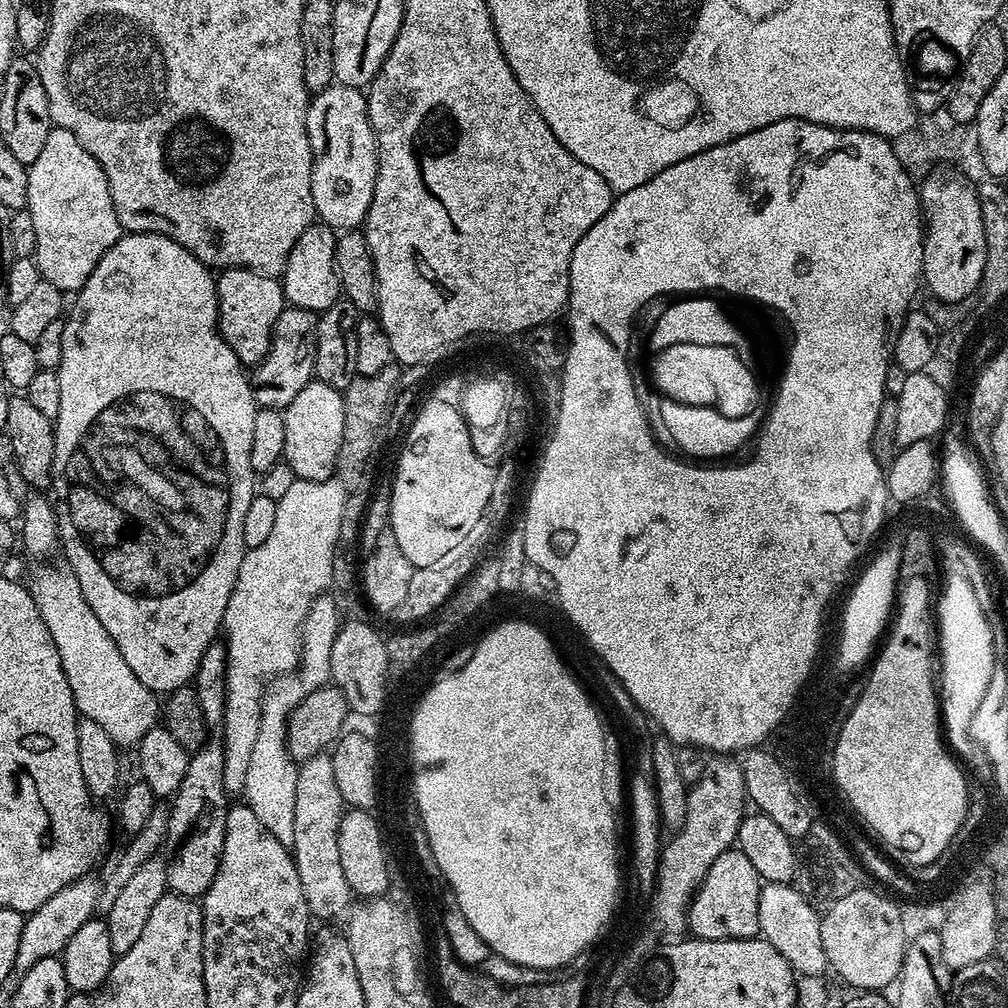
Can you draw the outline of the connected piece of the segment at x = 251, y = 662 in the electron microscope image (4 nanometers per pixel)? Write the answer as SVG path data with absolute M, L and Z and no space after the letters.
M338 478L323 480L322 482L310 482L309 480L296 480L290 486L286 494L276 501L278 506L278 519L274 522L274 530L267 536L266 542L262 546L247 549L242 558L242 566L238 566L238 578L234 582L234 590L230 594L230 602L226 602L226 614L224 615L223 631L228 632L226 647L228 650L228 679L230 681L230 691L228 693L228 708L224 712L224 722L222 725L223 739L226 741L226 751L224 754L224 787L229 793L240 794L244 791L244 783L248 777L248 767L250 766L250 754L254 754L254 742L258 742L258 730L260 729L260 711L264 709L264 698L266 689L274 680L280 679L281 676L289 675L296 671L302 660L302 629L304 620L308 612L312 609L312 603L315 602L321 594L329 591L332 584L332 560L336 557L336 543L338 534L342 526L342 518L346 506L350 502L348 496L349 489Z

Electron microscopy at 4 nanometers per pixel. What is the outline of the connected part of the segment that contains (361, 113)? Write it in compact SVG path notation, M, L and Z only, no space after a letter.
M333 82L326 90L315 93L308 105L306 130L312 151L310 190L319 223L329 224L334 230L356 230L368 217L370 202L374 198L376 181L376 139L368 121L368 98L361 89Z

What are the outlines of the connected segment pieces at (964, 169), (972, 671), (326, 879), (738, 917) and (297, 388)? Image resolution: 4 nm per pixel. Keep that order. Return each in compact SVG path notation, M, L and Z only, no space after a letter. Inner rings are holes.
M927 113L920 125L906 134L895 137L894 147L902 166L913 181L927 179L935 171L938 164L950 164L965 179L979 182L985 179L987 172L982 161L981 148L978 146L978 134L973 123L964 124L943 113ZM924 124L924 125L923 125Z
M942 588L940 596L942 605L939 603L936 608L938 646L942 658L938 696L946 740L952 745L959 742L960 734L967 735L971 731L974 711L985 696L996 667L996 659L990 624L980 608L974 588Z
M327 751L310 757L299 765L296 777L296 801L294 802L294 842L290 851L298 866L298 878L302 878L302 894L306 894L309 913L320 922L332 922L335 916L349 911L354 900L350 882L342 870L342 858L338 855L338 830L346 805L338 794L338 782L334 782L334 762Z
M739 847L718 854L688 908L687 931L698 940L750 940L759 933L758 898L762 881Z
M286 306L282 310L282 314L278 314L278 322L272 331L272 341L270 342L270 350L264 363L255 365L254 371L251 373L250 383L252 385L252 396L256 400L257 405L261 408L279 408L281 410L287 408L290 402L294 402L294 398L302 390L302 386L306 386L314 378L316 371L316 322L317 313L310 310L302 310Z

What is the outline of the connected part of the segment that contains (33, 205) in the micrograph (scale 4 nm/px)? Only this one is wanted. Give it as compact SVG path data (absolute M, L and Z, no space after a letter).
M54 126L50 134L46 134L46 143L42 145L38 158L28 165L26 210L30 218L34 218L34 235L38 238L34 259L40 279L50 282L50 286L65 294L80 291L86 278L94 274L94 266L98 266L102 254L106 254L106 250L110 250L110 246L114 246L114 242L118 242L122 235L118 214L110 198L110 186L98 158L94 158L94 154L90 154L90 150L86 150L86 146L82 146L82 142L78 142L78 138L74 138L74 134L65 128Z

